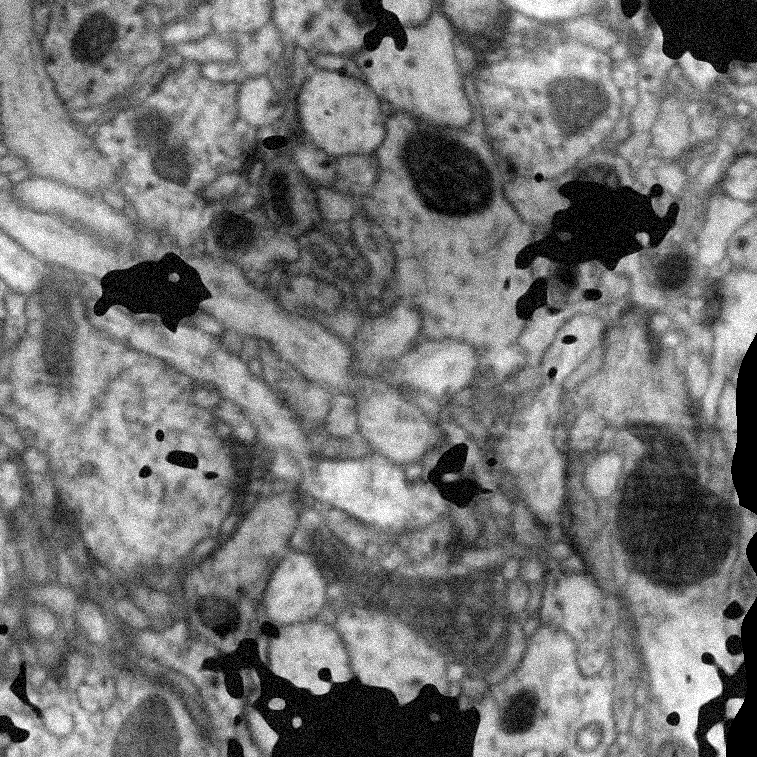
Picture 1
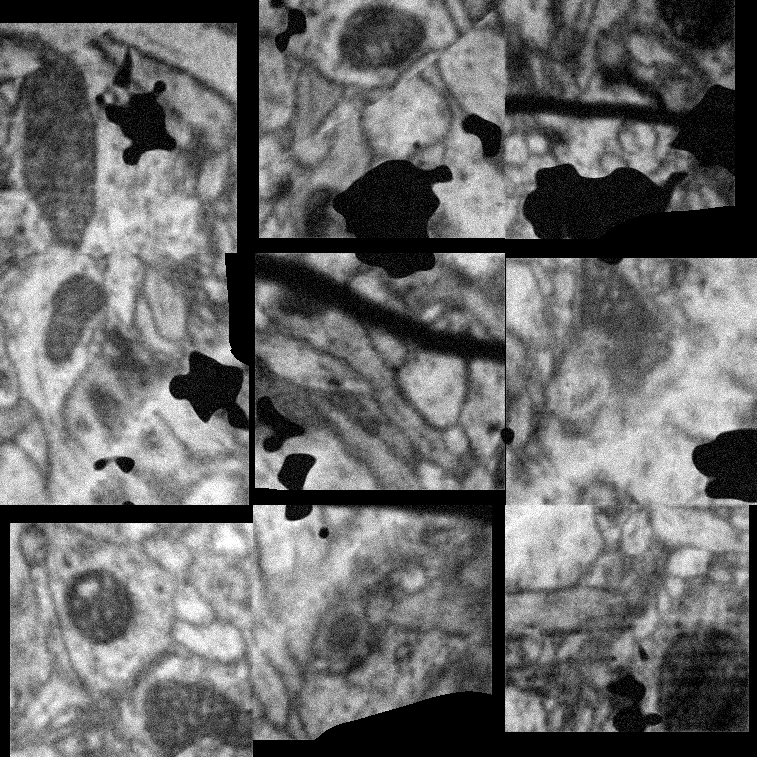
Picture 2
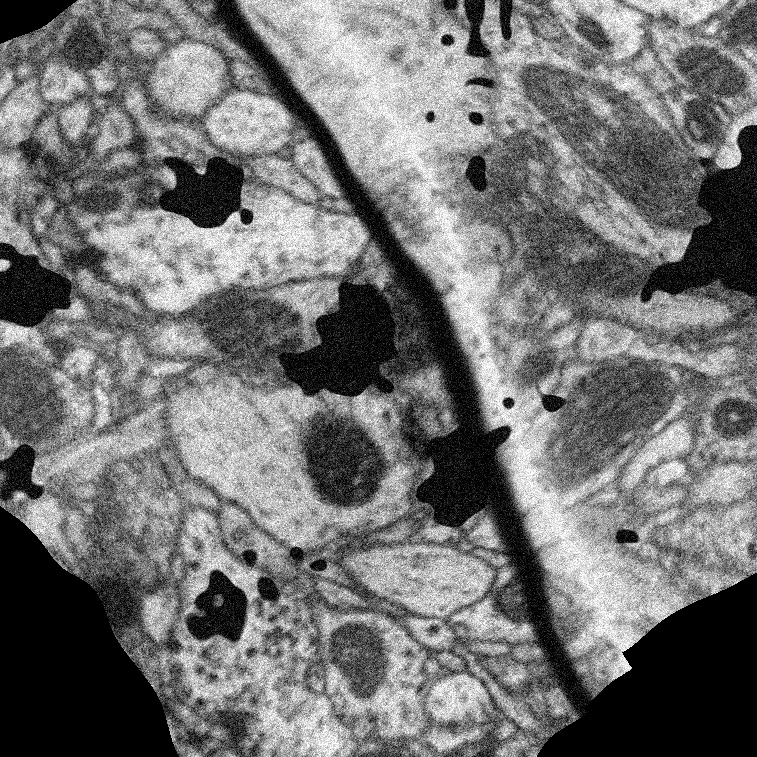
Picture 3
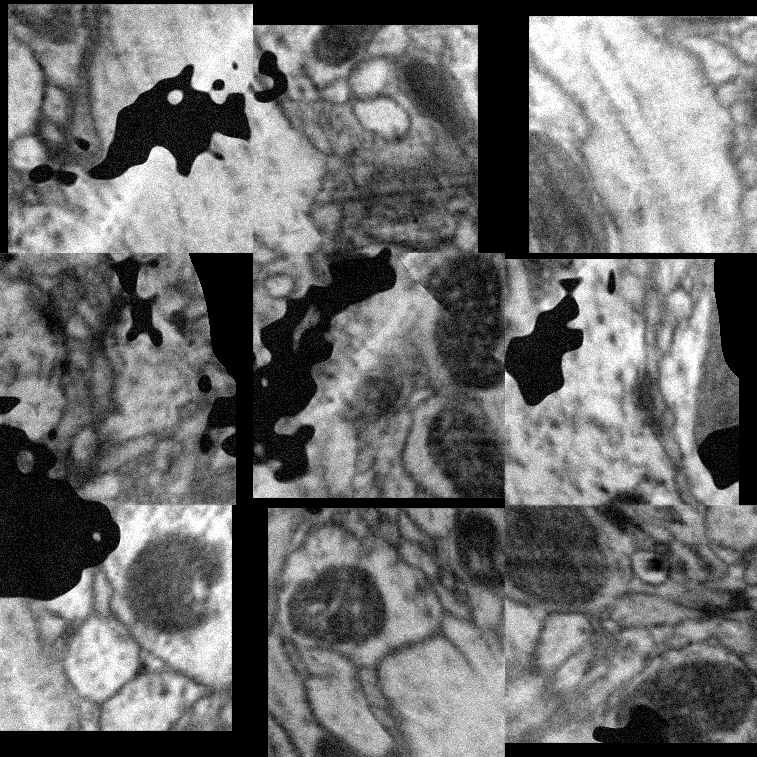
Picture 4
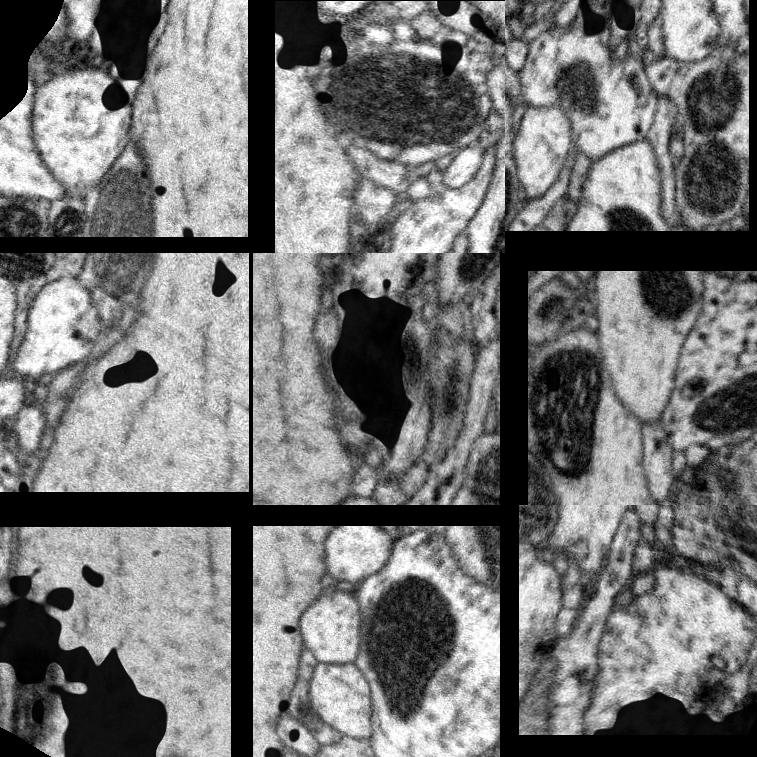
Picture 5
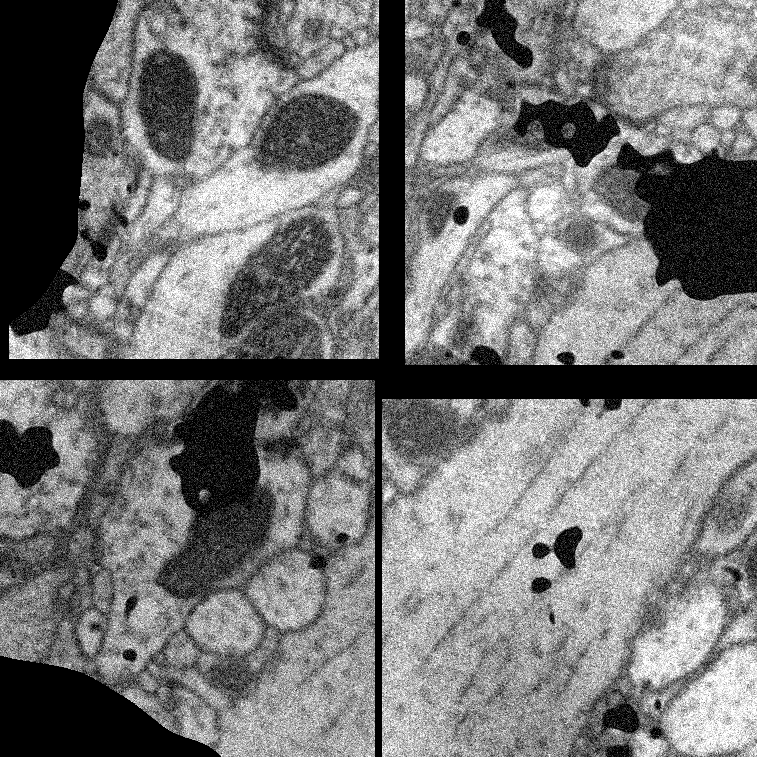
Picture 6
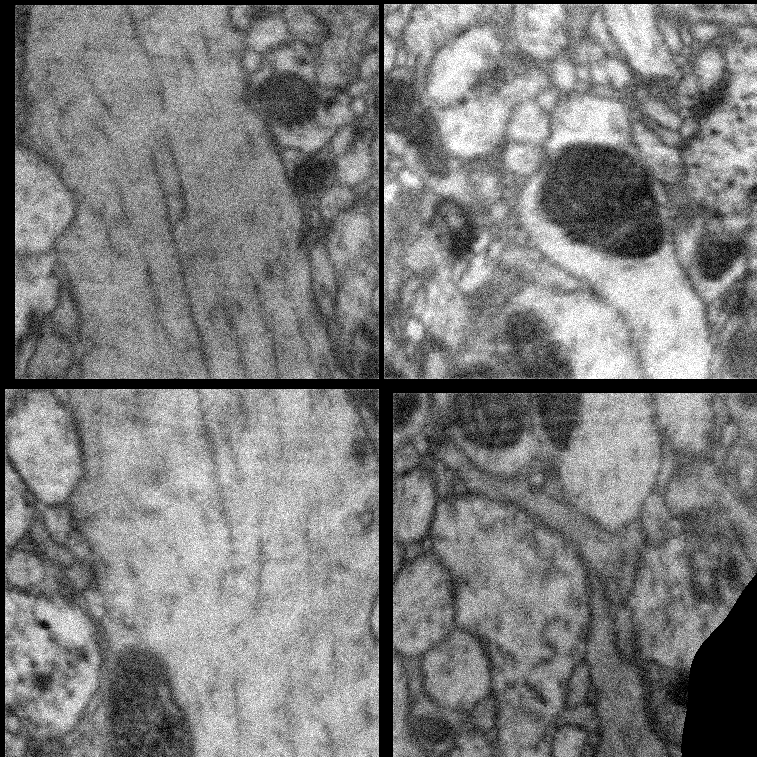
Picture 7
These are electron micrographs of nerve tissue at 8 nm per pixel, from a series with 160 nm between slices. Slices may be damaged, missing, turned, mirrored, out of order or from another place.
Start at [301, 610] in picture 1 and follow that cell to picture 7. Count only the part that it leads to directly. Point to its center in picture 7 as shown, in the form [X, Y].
[413, 503]

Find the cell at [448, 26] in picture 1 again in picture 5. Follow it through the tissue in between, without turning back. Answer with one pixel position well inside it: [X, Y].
[650, 291]

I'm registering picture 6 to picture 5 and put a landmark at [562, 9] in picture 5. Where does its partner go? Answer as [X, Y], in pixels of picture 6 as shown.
[558, 53]

